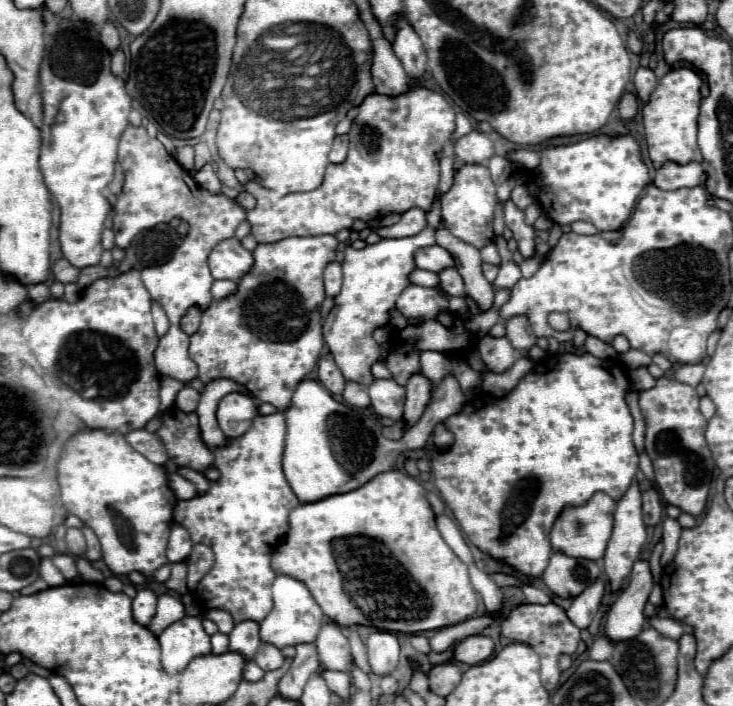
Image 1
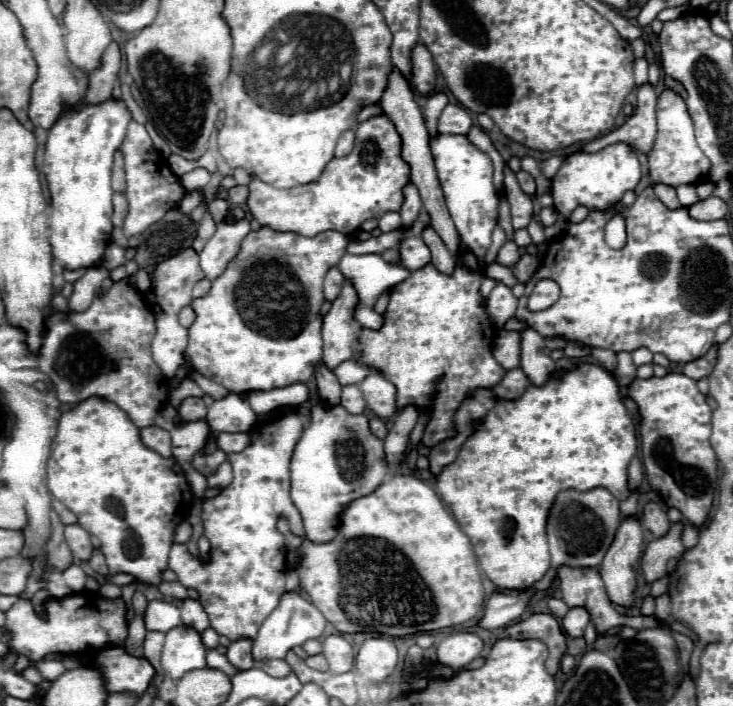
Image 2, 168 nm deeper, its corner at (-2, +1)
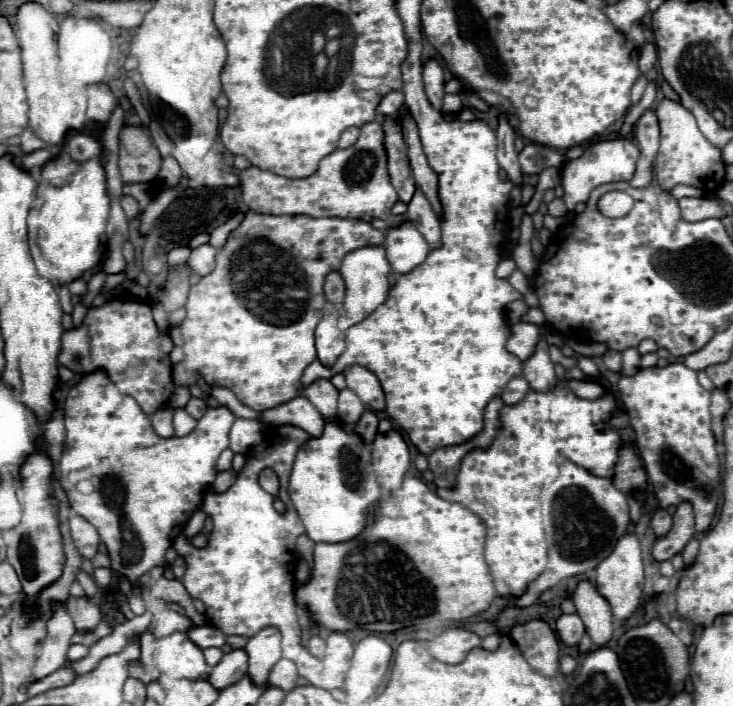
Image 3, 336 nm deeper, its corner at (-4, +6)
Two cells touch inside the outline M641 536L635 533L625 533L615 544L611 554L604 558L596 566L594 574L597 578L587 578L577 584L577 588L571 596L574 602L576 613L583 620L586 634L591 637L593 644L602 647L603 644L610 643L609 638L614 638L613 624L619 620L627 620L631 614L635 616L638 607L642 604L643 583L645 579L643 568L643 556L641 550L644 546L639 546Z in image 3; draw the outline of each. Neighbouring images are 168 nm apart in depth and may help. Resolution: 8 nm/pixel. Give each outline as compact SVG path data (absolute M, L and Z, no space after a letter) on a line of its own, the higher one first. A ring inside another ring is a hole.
M635 533L623 534L623 537L619 538L615 544L611 554L604 558L594 570L594 574L597 573L597 578L593 578L596 589L607 599L608 605L611 606L612 616L617 623L619 623L619 620L627 620L631 614L635 616L638 607L643 602L645 574L641 550L644 549L644 546L639 546L639 540L642 540L641 536Z
M588 577L581 580L571 599L592 643L597 644L597 647L602 647L607 642L610 643L609 638L615 636L613 624L616 625L616 622L612 616L611 606L596 589L593 579Z

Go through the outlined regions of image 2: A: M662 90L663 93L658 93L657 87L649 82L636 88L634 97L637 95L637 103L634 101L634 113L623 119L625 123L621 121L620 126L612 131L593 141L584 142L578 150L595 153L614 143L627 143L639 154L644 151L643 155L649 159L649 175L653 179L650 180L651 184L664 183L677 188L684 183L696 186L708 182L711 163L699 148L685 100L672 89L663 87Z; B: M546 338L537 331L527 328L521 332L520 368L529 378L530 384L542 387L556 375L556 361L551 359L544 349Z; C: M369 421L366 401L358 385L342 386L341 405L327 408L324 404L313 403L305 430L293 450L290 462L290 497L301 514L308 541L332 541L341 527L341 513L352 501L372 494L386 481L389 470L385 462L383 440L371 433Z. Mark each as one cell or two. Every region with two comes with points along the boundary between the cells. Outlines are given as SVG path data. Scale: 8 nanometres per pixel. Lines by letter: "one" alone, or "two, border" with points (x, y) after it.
A: two, border (658, 93), (655, 104), (657, 132), (653, 146), (646, 156)
B: one
C: two, border (341, 404), (349, 413), (366, 413)

